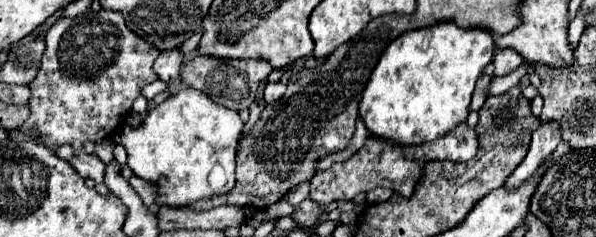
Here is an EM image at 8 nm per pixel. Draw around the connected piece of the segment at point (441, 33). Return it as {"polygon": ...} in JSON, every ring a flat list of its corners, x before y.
{"polygon":[[438,22,436,26,410,30,408,34,392,40,362,94,360,118,364,118,368,134,376,134,378,138,386,138,396,144,422,144,446,134,458,122,464,122,476,80,482,76,484,66,492,62,494,48,494,34,490,30,458,28,454,22]]}

